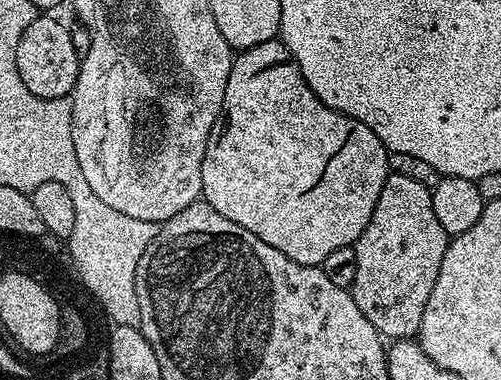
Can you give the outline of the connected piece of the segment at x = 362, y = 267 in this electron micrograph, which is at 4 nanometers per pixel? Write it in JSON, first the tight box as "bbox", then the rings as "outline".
{"bbox":[351,173,450,340],"outline":[[[390,173],[383,184],[383,192],[379,192],[375,212],[371,212],[371,220],[367,220],[367,228],[363,228],[359,240],[352,245],[356,257],[355,280],[351,287],[353,299],[359,304],[359,312],[363,312],[386,339],[413,340],[420,335],[423,308],[427,308],[431,288],[435,288],[435,279],[439,277],[439,268],[450,241],[450,234],[435,216],[432,189],[408,176]]]}

